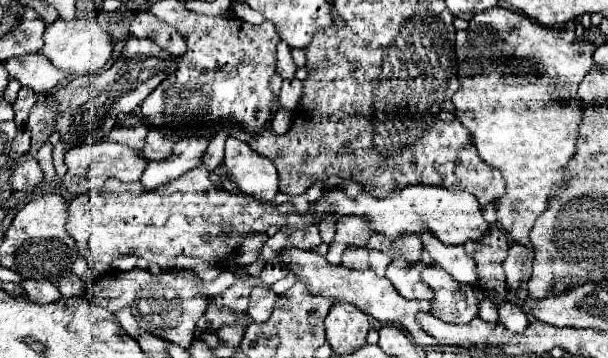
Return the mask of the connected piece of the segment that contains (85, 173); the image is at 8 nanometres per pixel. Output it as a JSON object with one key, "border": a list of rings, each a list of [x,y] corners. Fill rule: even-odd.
{"border":[[[92,143],[92,145],[78,145],[76,149],[70,149],[66,153],[66,165],[68,165],[68,173],[62,179],[64,187],[74,193],[80,195],[92,187],[100,187],[104,185],[104,181],[108,177],[116,177],[120,181],[140,181],[144,169],[146,169],[146,159],[142,155],[140,149],[132,149],[128,145],[120,145],[120,143]]]}

